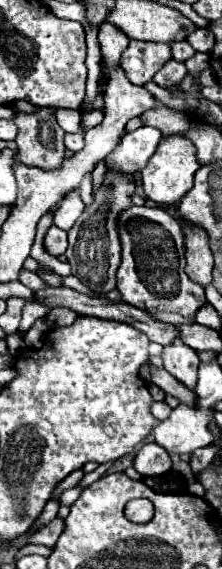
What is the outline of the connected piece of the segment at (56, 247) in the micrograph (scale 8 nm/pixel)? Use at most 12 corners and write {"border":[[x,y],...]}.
{"border":[[53,224],[44,247],[56,257],[65,254],[67,233]]}

